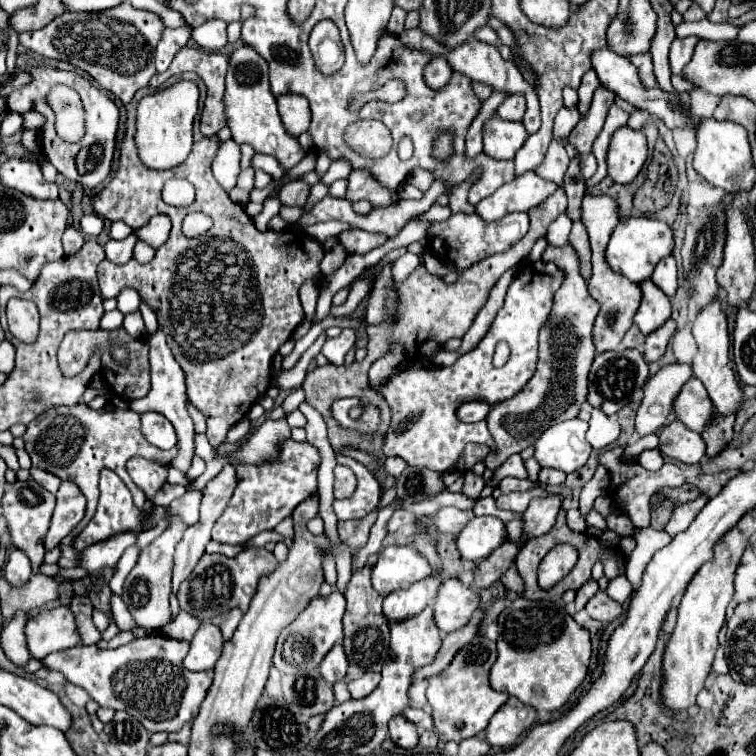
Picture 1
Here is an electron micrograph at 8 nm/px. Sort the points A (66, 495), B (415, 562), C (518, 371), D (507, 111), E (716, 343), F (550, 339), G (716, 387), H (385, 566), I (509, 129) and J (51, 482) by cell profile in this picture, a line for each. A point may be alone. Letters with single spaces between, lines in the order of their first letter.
A
B H
C
D
E G
F
I
J

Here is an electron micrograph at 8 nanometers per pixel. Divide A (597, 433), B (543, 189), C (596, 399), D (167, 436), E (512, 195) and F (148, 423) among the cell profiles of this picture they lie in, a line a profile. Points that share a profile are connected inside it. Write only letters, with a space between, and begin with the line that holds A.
A
B E
C
D F

